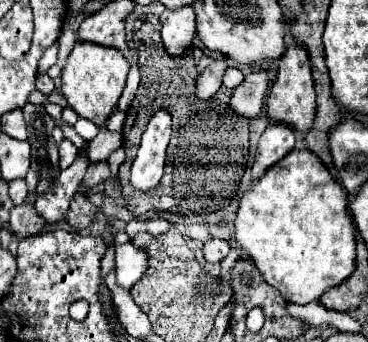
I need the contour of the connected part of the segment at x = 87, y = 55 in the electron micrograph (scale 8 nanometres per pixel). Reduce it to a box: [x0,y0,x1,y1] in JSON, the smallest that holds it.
[61,43,129,127]

